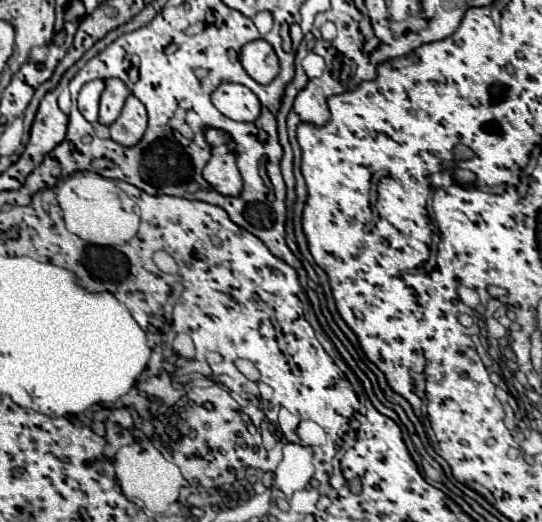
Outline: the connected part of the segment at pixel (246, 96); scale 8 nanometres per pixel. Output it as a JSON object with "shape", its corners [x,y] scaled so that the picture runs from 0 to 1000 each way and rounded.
{"shape":[[[410,159],[391,178],[395,205],[432,232],[469,232],[480,220],[476,186],[439,159]]]}

